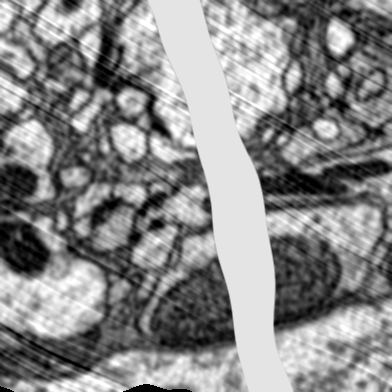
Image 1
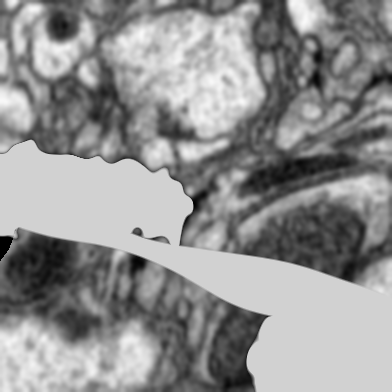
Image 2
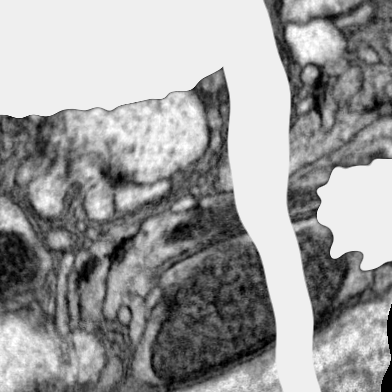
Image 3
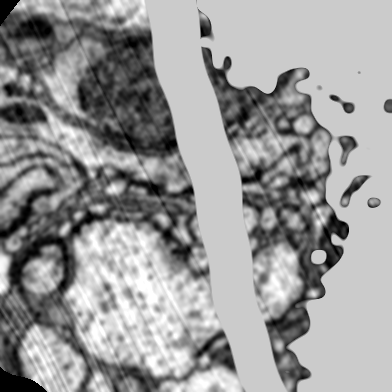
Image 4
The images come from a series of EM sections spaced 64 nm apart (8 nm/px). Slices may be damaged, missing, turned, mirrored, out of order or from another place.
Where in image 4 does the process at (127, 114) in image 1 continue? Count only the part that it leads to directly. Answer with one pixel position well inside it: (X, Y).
(199, 258)

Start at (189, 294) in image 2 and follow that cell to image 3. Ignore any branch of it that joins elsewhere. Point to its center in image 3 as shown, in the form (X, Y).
(139, 287)

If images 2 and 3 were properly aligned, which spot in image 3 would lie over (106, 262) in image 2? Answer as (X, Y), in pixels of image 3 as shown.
(55, 270)

